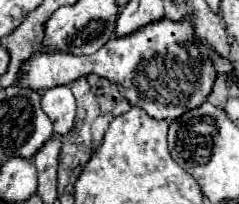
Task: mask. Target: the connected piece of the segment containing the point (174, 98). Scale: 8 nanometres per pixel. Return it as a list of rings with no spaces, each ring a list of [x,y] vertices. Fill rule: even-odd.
[[[190,16],[182,22],[162,18],[130,36],[108,40],[108,44],[104,44],[104,48],[92,56],[72,56],[64,52],[40,52],[30,56],[20,66],[18,84],[34,90],[46,90],[60,84],[70,84],[88,74],[98,74],[114,82],[132,106],[140,106],[152,118],[174,120],[206,102],[216,82],[216,70],[212,68],[212,62],[206,60],[198,64],[182,48],[182,44],[190,40],[194,40]]]

